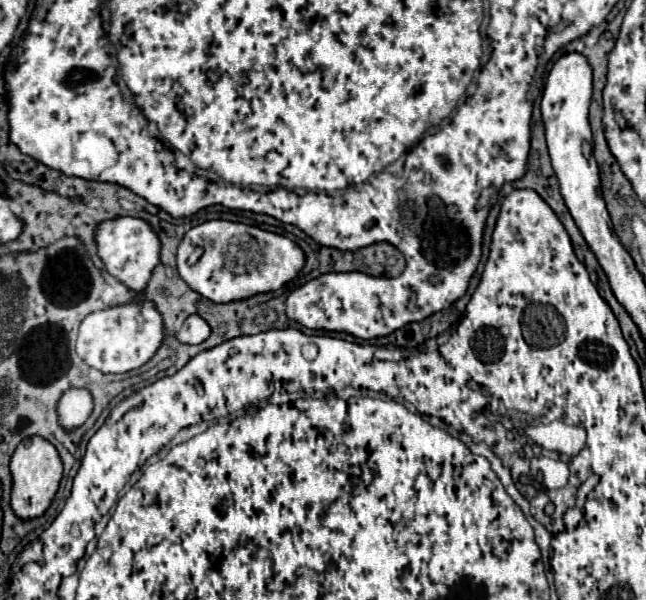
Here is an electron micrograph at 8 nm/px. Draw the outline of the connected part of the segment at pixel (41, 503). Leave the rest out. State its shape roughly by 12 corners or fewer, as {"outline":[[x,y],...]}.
{"outline":[[39,435],[13,457],[11,507],[33,519],[63,475],[59,451]]}

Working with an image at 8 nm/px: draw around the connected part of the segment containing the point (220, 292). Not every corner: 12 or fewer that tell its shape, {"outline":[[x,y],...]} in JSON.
{"outline":[[201,223],[181,279],[213,303],[277,291],[305,253],[243,223]]}

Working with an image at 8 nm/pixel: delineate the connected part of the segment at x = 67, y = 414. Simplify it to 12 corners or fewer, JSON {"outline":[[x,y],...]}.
{"outline":[[69,389],[59,401],[65,429],[83,425],[93,409],[87,389]]}

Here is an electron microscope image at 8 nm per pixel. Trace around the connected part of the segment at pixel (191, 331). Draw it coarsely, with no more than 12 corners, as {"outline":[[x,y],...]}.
{"outline":[[187,317],[175,337],[181,343],[201,343],[211,333],[201,317]]}

